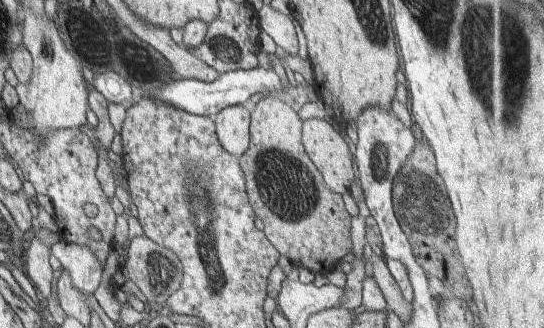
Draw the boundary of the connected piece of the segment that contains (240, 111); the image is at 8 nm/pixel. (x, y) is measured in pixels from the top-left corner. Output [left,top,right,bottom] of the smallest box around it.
[213,104,250,157]

